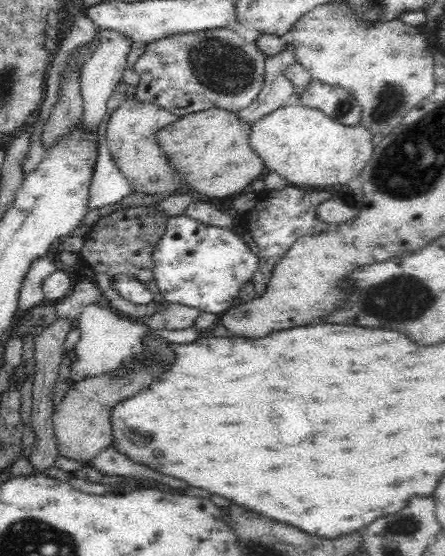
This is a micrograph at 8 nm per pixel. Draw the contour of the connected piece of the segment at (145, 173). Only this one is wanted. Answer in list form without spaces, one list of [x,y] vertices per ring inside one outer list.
[[[132,98],[110,113],[106,123],[103,124],[111,157],[115,160],[121,173],[129,178],[131,184],[135,184],[133,192],[165,194],[165,192],[179,188],[177,180],[173,180],[173,174],[167,168],[165,158],[161,156],[161,152],[159,152],[161,148],[158,148],[157,140],[155,140],[157,130],[171,124],[175,118],[179,118],[179,116],[171,114],[165,108],[145,104],[145,102]]]

